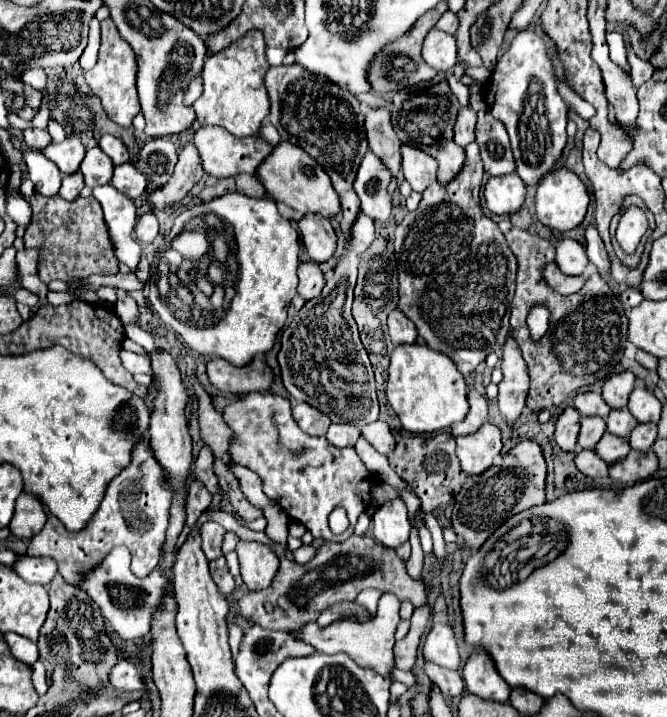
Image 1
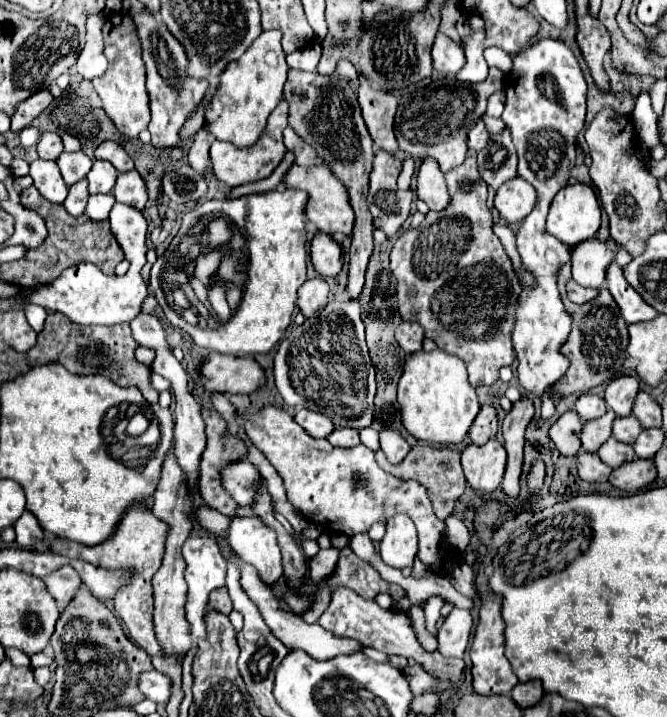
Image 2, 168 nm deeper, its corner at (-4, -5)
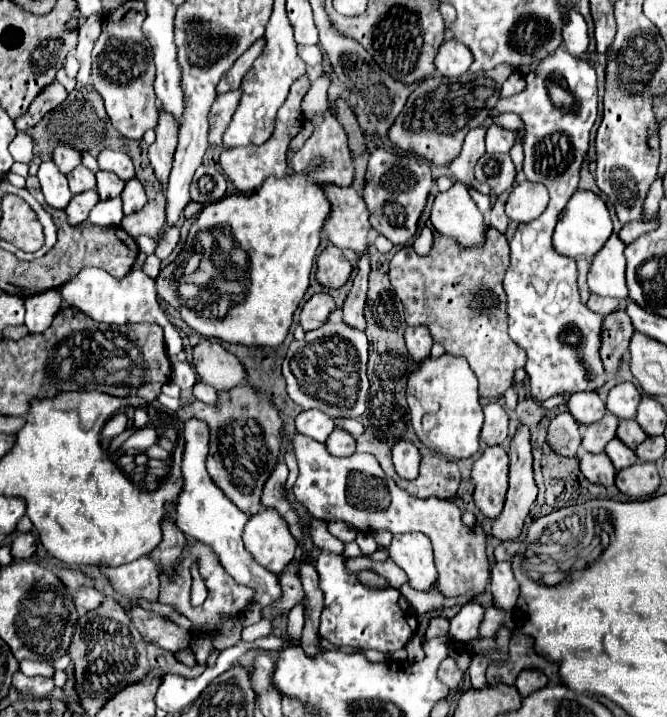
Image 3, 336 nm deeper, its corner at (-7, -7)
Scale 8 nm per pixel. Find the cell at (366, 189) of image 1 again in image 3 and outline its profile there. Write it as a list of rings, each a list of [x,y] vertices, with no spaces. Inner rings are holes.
[[[383,148],[371,150],[365,174],[363,198],[369,206],[373,228],[385,238],[389,238],[393,244],[405,246],[417,232],[417,222],[421,218],[421,212],[425,210],[431,186],[433,176],[427,160],[415,154],[409,154],[409,158],[401,158]]]

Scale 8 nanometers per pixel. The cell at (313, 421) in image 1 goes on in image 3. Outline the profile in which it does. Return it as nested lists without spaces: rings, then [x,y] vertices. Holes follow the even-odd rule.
[[[303,410],[297,416],[295,426],[297,426],[299,434],[305,434],[305,436],[317,440],[317,442],[325,442],[335,428],[333,420],[319,410]]]

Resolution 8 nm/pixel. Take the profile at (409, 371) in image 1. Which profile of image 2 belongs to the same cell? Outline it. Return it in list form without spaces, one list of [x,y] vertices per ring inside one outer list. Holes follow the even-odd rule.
[[[402,322],[396,328],[396,342],[408,354],[404,360],[402,378],[398,382],[398,404],[402,410],[402,424],[416,440],[428,444],[458,444],[466,436],[470,424],[474,422],[480,410],[476,392],[468,382],[466,366],[460,358],[442,352],[440,348],[424,352],[422,340],[424,330],[418,322]]]

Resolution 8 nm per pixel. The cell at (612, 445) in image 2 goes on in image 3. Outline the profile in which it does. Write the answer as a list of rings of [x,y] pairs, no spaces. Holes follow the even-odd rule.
[[[613,438],[607,446],[605,446],[605,454],[611,458],[613,466],[617,470],[625,468],[625,466],[633,466],[635,462],[639,462],[639,458],[635,456],[635,452],[631,448],[625,448],[625,444],[621,444],[621,440]]]

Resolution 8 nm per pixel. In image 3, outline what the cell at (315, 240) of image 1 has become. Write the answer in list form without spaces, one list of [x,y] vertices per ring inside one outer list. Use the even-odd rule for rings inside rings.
[[[327,246],[317,258],[317,280],[325,288],[339,290],[345,286],[351,274],[351,264],[343,256],[343,252],[335,246]]]

